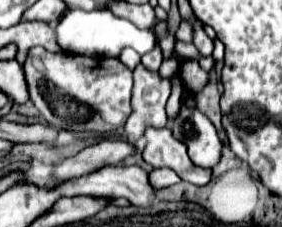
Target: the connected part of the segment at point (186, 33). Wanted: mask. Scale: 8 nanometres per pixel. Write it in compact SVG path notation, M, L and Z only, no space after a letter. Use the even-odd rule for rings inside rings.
M183 19L181 25L179 25L179 29L177 29L177 33L175 33L175 37L179 41L183 41L183 43L193 43L193 31L195 31L195 25L191 21Z

